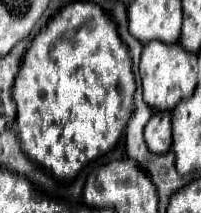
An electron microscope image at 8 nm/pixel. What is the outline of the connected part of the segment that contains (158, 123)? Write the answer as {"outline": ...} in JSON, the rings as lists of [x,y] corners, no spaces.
{"outline":[[[154,112],[144,130],[146,144],[154,154],[166,154],[172,146],[172,128],[170,128],[170,112]]]}

